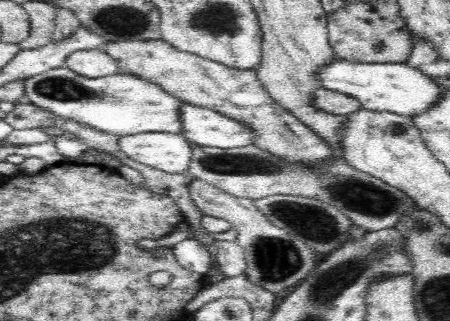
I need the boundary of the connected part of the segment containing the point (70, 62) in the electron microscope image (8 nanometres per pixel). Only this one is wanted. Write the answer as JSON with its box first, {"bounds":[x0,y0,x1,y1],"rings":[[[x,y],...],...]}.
{"bounds":[65,48,121,78],"rings":[[[102,48],[76,50],[67,56],[65,66],[86,78],[102,78],[121,73],[118,63]]]}

